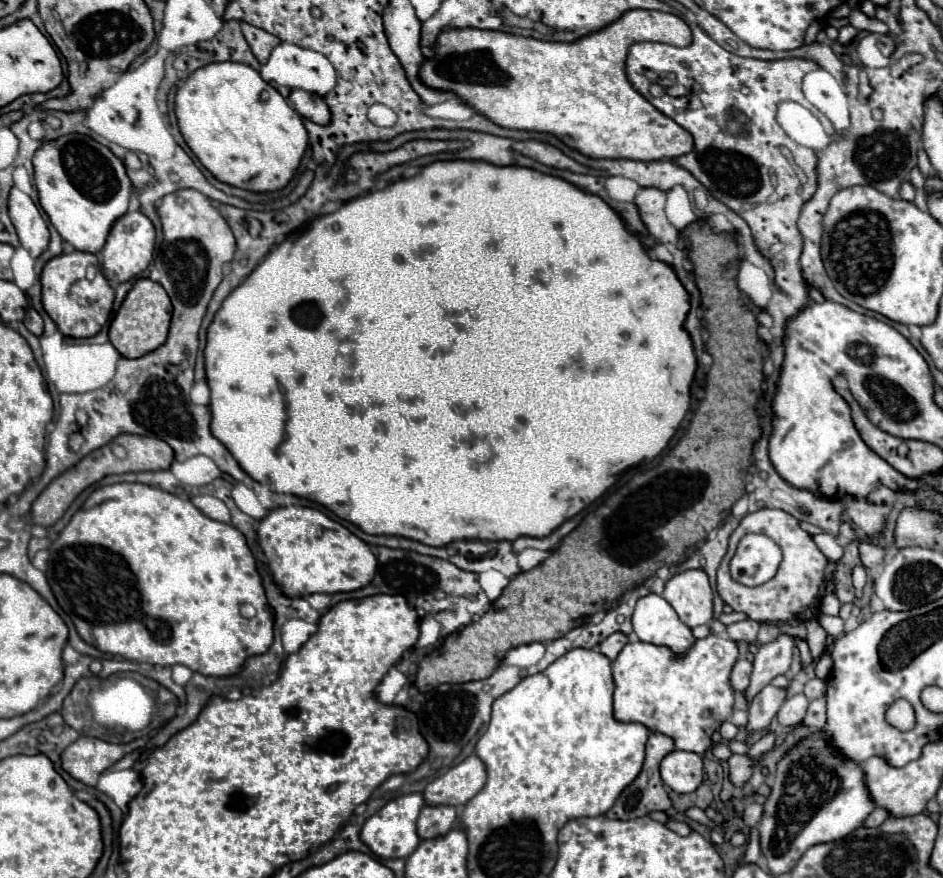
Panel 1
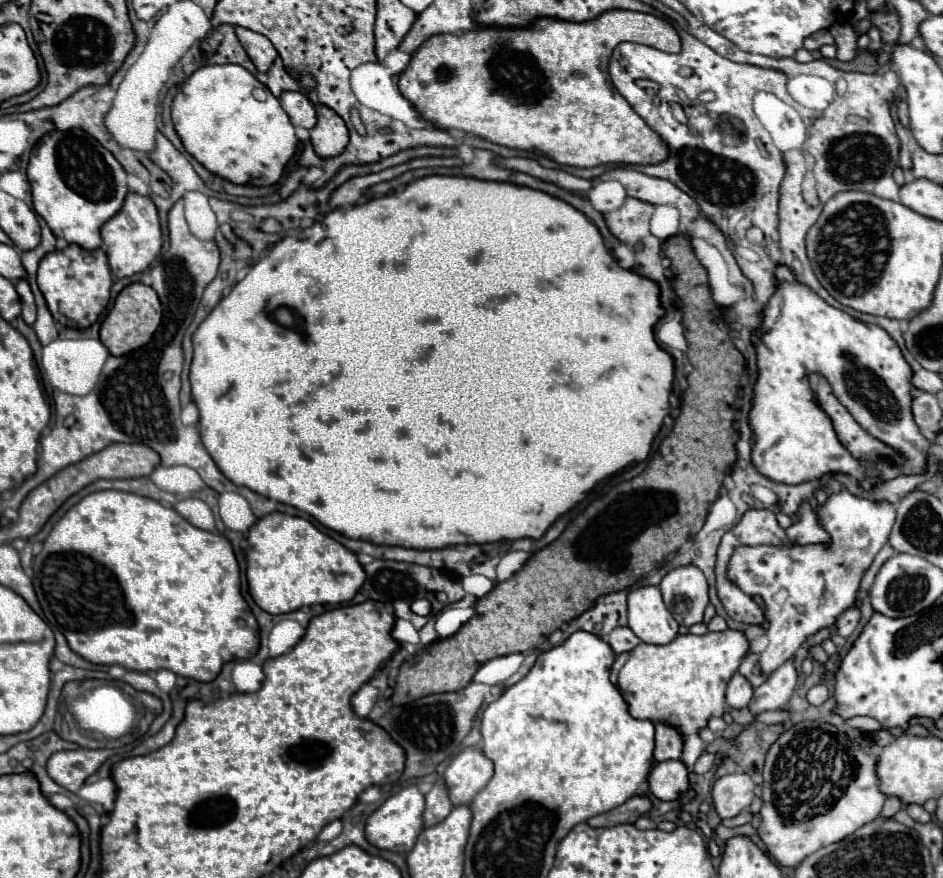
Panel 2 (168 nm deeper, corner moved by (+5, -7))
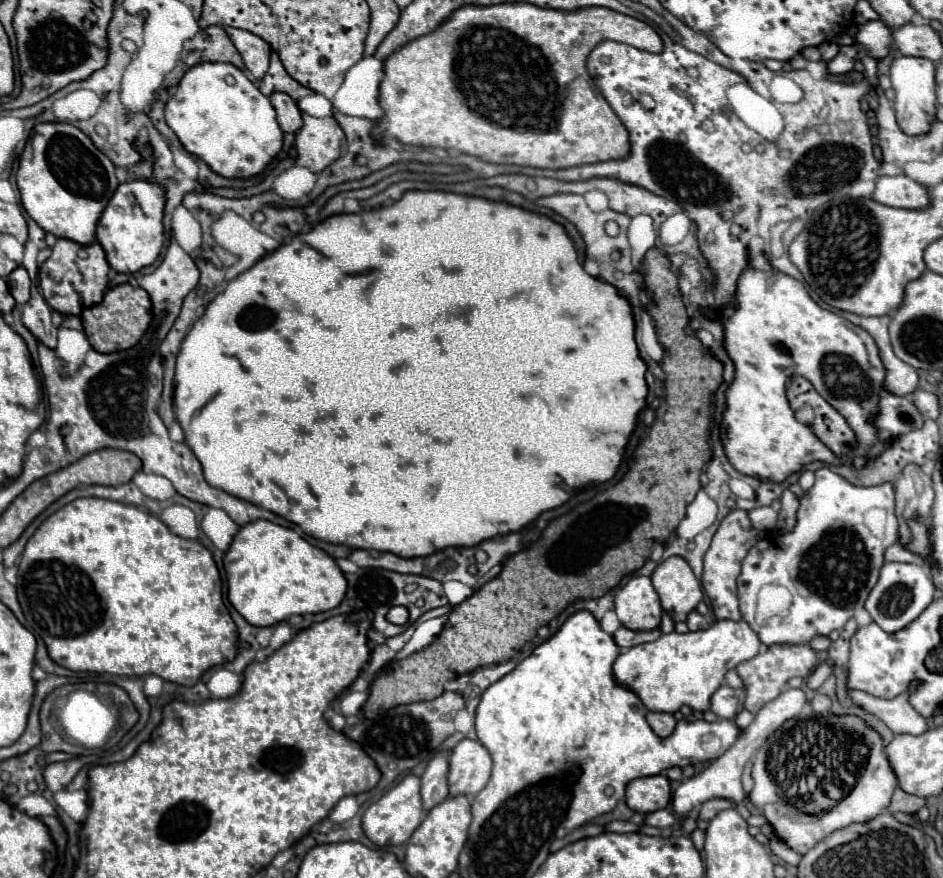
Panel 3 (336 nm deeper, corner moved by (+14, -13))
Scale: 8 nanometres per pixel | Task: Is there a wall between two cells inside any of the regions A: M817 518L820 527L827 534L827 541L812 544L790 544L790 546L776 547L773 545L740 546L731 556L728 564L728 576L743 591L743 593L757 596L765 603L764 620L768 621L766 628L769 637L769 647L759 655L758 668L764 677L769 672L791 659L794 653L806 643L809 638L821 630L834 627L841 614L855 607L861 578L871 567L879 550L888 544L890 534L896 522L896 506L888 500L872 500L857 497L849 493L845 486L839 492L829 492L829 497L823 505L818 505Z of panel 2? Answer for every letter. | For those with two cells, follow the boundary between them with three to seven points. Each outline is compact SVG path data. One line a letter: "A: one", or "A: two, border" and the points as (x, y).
A: one

